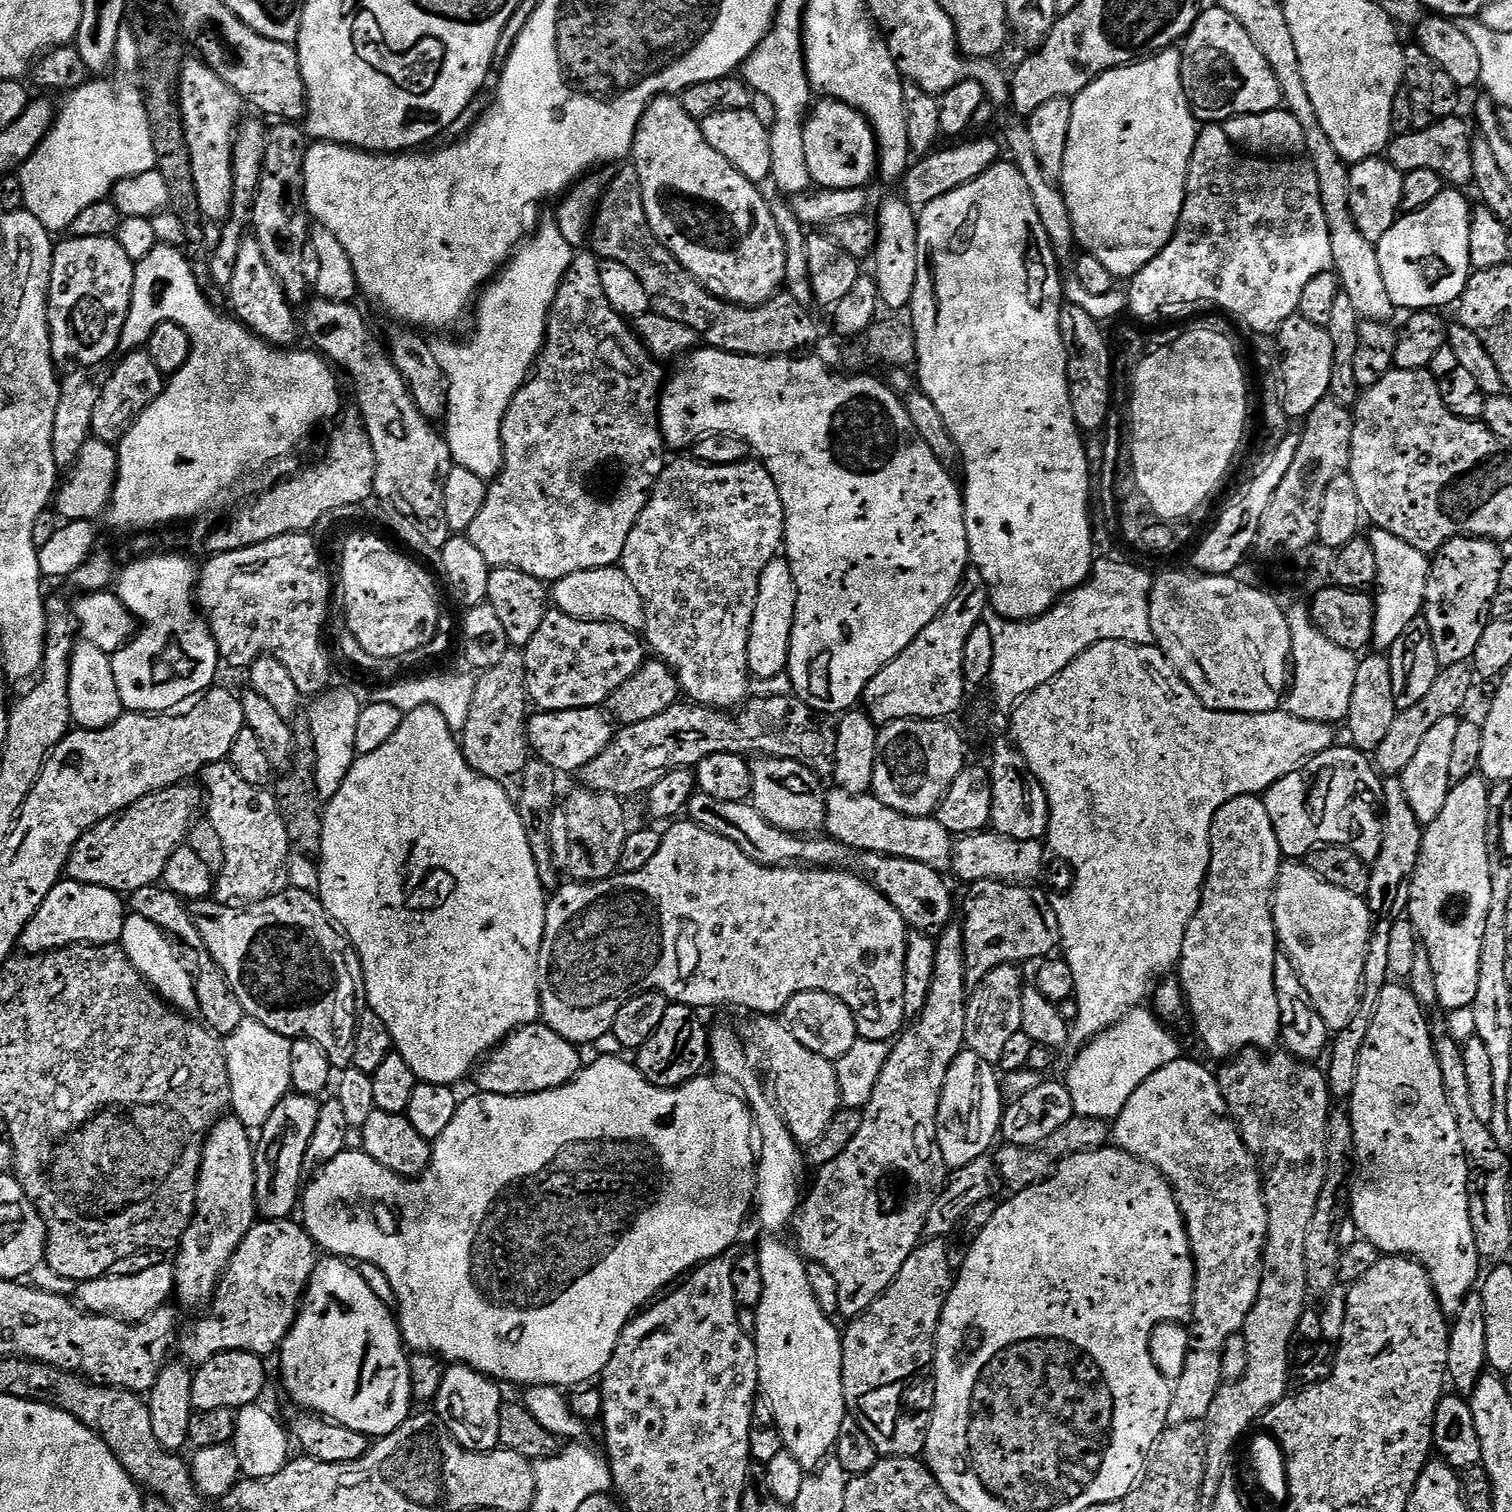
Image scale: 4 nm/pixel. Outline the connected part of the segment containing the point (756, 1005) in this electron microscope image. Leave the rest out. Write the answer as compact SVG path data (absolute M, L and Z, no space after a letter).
M687 818L672 825L674 826L669 832L663 833L664 841L658 854L654 854L650 861L650 866L637 872L621 871L608 880L598 880L594 884L567 882L553 896L551 893L547 901L546 930L540 951L540 1015L550 1030L562 1034L562 1038L577 1046L592 1044L611 1033L614 1018L618 1018L618 1010L622 1010L622 1006L626 1006L630 998L643 992L660 992L671 1003L684 1004L697 1010L733 1004L736 1008L749 1008L752 1014L762 1016L783 1013L790 998L803 992L825 992L843 1000L845 1006L856 1016L859 1039L891 1041L899 1037L906 1024L906 950L910 929L902 914L875 884L855 871L852 873L834 868L759 864L730 838L714 834Z

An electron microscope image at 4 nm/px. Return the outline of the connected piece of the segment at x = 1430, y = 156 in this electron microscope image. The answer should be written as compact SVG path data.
M1459 115L1447 116L1437 124L1425 128L1413 128L1404 136L1393 135L1386 149L1386 159L1402 173L1410 170L1434 170L1448 186L1472 184L1474 158L1472 157L1473 133L1468 133Z

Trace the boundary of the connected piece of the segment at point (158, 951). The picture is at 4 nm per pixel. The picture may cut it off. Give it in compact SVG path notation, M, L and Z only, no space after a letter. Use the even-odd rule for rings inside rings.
M132 914L125 919L120 944L130 962L142 974L142 978L151 984L158 995L179 1012L185 1014L199 1013L198 998L196 997L196 981L191 967L188 968L180 961L176 953L177 945L170 939L168 933L162 931L154 922L146 922L146 918Z

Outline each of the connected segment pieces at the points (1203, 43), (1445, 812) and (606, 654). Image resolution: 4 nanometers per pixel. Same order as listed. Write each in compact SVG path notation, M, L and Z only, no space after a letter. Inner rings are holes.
M1215 6L1205 7L1184 37L1179 54L1184 93L1201 125L1223 125L1235 116L1266 114L1281 107L1278 78L1274 78L1270 62L1262 58L1262 50L1254 46L1246 26L1234 14Z
M1477 774L1466 778L1462 782L1453 784L1446 798L1446 806L1442 806L1442 814L1434 818L1424 828L1422 846L1418 854L1418 866L1412 875L1410 886L1410 898L1408 899L1407 919L1411 920L1416 928L1419 943L1430 954L1430 964L1434 966L1434 979L1438 981L1438 1005L1445 1013L1458 1010L1459 1007L1470 1007L1478 994L1478 978L1480 977L1480 963L1482 962L1482 938L1486 935L1486 918L1490 914L1490 902L1492 901L1492 875L1490 874L1490 858L1488 857L1488 793L1490 784L1484 776Z
M555 606L549 607L548 612L542 618L542 626L538 626L538 634L534 634L534 638L530 638L530 642L522 649L524 654L524 668L528 672L528 695L531 703L542 712L600 708L607 701L608 696L614 694L614 690L618 690L628 678L633 676L645 664L646 655L644 656L644 652L646 653L646 644L641 637L639 640L636 636L639 635L633 629L622 626L621 624L613 624L610 620L579 620L570 614L559 612Z

